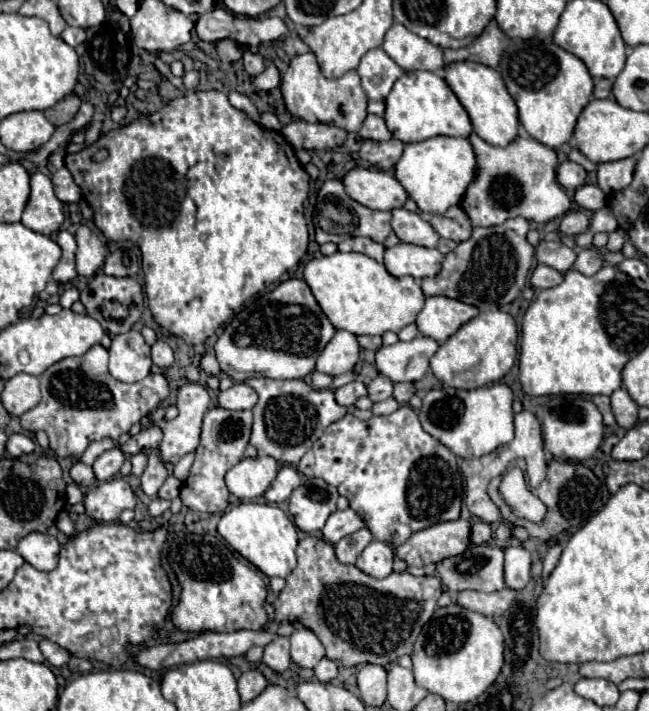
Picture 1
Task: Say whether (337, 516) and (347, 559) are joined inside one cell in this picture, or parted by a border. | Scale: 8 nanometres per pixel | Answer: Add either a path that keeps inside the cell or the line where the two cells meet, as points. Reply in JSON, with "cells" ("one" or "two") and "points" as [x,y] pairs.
{"cells":"two","points":[[334,546],[340,539],[366,528]]}

